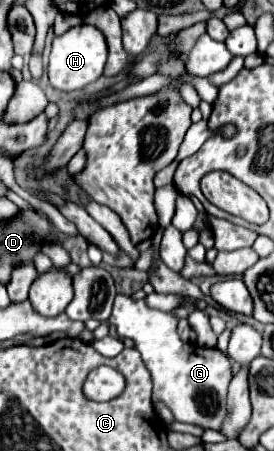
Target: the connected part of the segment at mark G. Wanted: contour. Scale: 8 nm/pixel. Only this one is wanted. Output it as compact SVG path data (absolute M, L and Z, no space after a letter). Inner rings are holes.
M119 294L113 304L109 324L115 326L119 338L131 338L139 350L153 382L153 402L163 402L179 422L199 424L201 428L219 430L225 418L227 386L231 382L229 358L215 350L185 344L177 334L177 318L169 312L159 312Z

